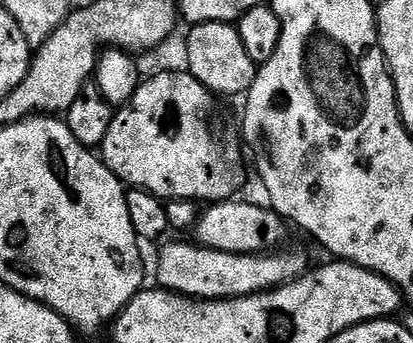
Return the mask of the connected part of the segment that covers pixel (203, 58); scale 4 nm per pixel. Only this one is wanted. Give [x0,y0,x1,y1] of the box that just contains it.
[185,21,259,98]

